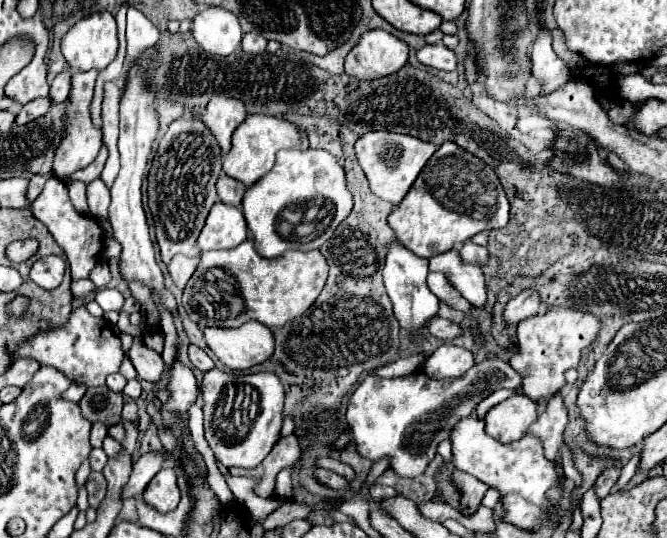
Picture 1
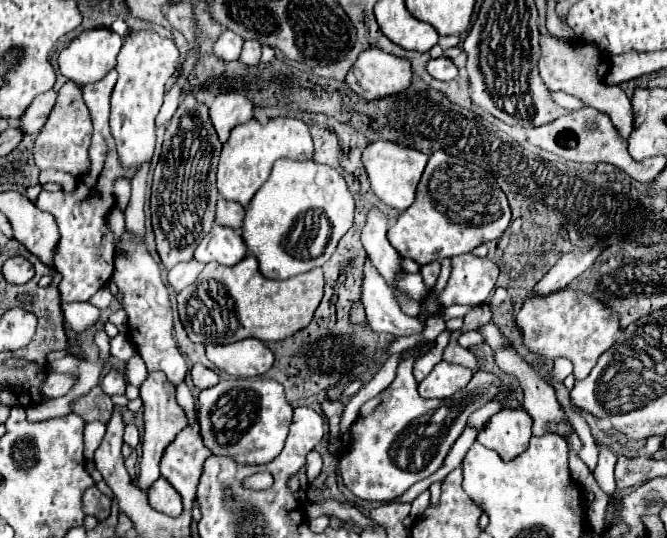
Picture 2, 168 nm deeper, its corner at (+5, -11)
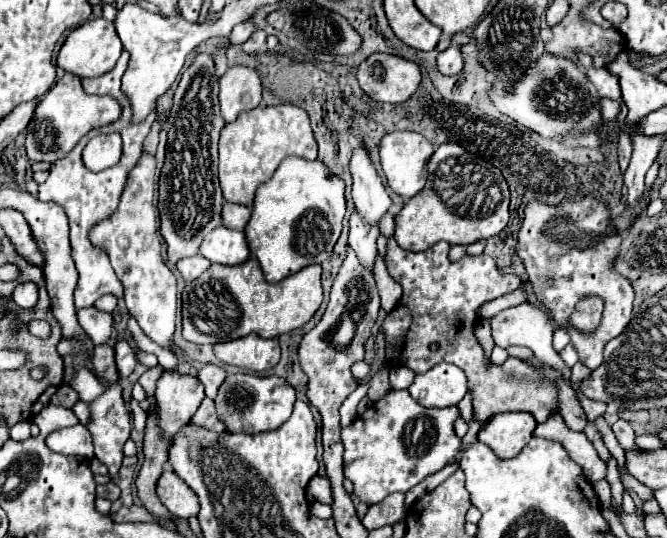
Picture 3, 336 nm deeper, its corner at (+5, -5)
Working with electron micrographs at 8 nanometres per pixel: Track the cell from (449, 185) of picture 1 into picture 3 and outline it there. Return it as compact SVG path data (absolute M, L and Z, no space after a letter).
M456 143L440 145L428 161L428 181L396 215L394 239L402 249L424 251L438 241L450 245L470 245L498 235L508 219L508 185L494 165L468 153Z

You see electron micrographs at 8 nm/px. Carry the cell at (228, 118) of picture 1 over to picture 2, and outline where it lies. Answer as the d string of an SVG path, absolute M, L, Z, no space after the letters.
M228 91L228 93L220 93L214 103L210 105L210 119L216 127L216 133L220 137L222 143L228 141L230 131L242 123L254 117L254 109L252 109L252 101L238 93L238 91Z

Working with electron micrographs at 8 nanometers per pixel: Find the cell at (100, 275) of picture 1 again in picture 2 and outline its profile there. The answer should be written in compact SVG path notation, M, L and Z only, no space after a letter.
M104 287L102 291L98 291L98 293L90 299L90 303L92 303L94 307L98 307L98 309L106 309L106 307L110 305L110 301L112 301L112 293L110 293L108 287Z

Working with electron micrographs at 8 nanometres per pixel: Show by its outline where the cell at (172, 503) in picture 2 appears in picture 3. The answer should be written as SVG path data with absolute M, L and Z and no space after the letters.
M166 469L162 473L162 477L158 479L156 493L174 517L188 519L188 517L196 515L200 509L196 493L184 481L180 481L180 477L170 469Z

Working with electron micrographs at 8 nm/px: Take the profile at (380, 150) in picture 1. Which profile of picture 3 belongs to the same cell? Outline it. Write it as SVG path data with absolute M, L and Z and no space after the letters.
M410 131L386 133L380 141L380 165L386 175L388 187L400 197L406 197L406 199L414 197L426 183L426 177L428 177L426 163L432 153L434 153L434 147L420 133L410 133Z

